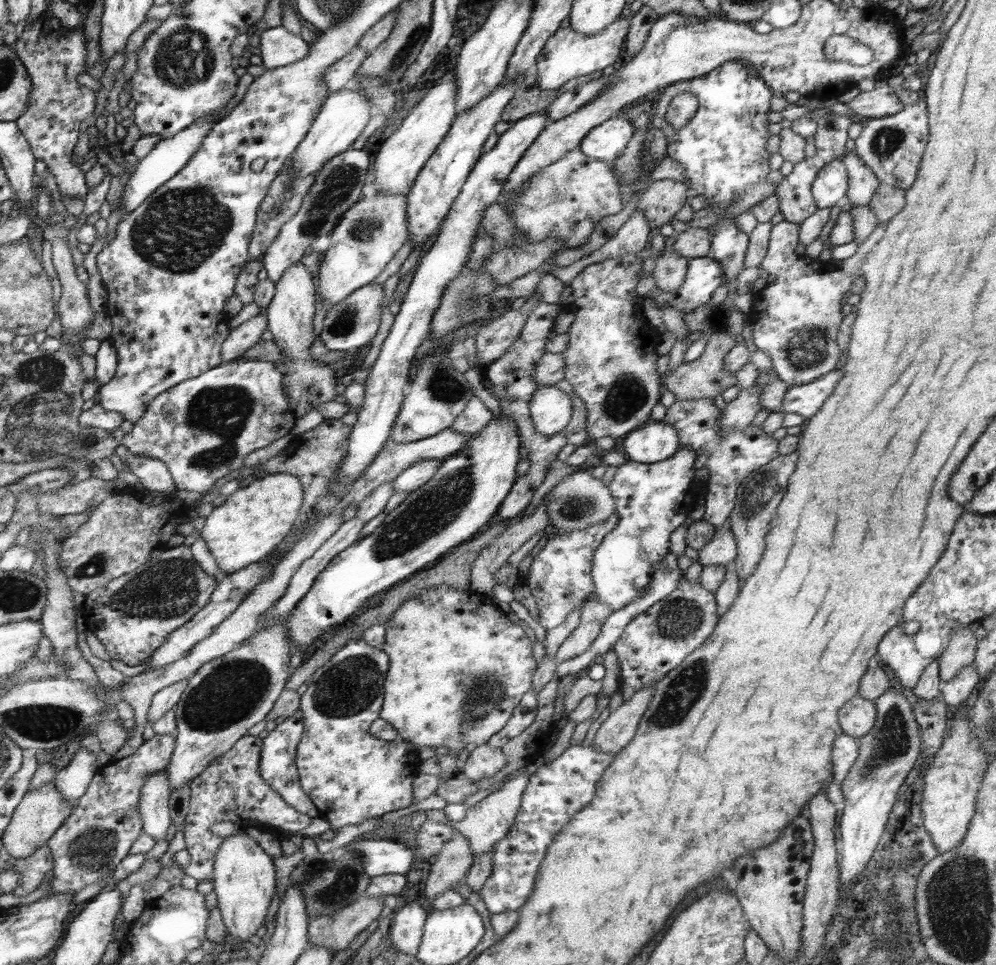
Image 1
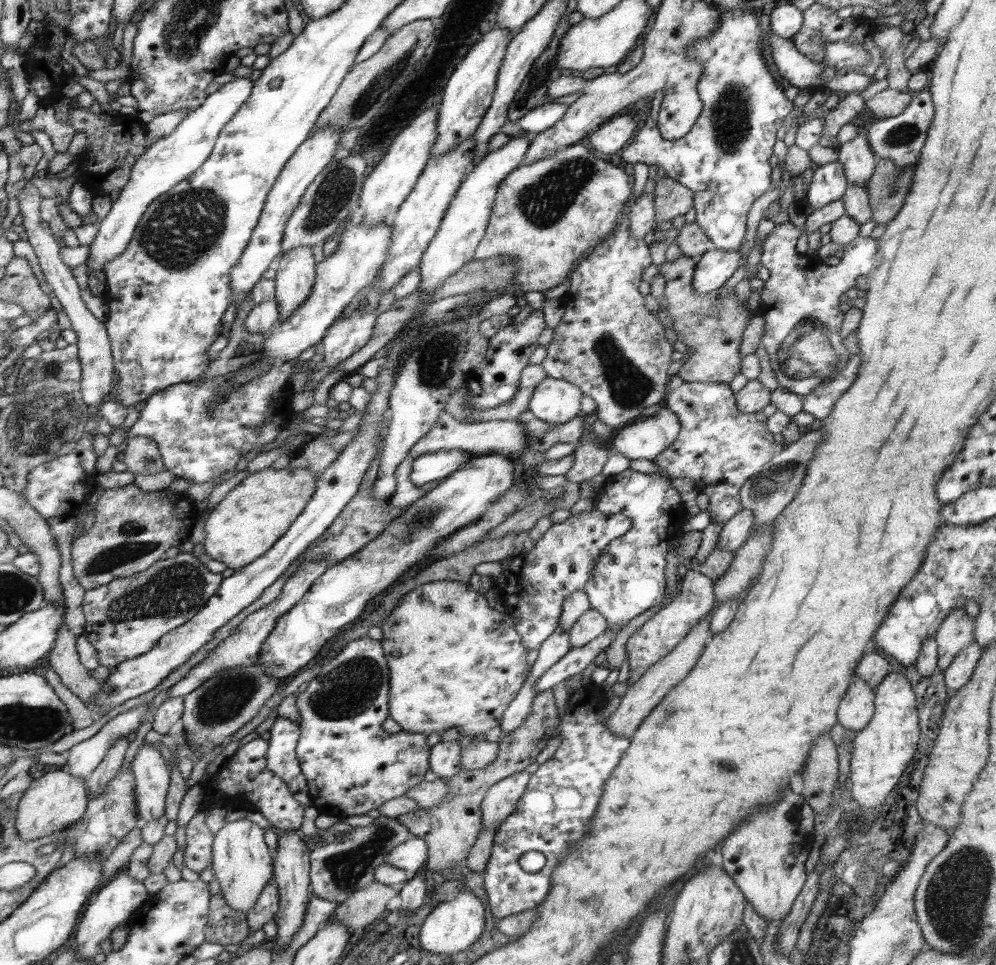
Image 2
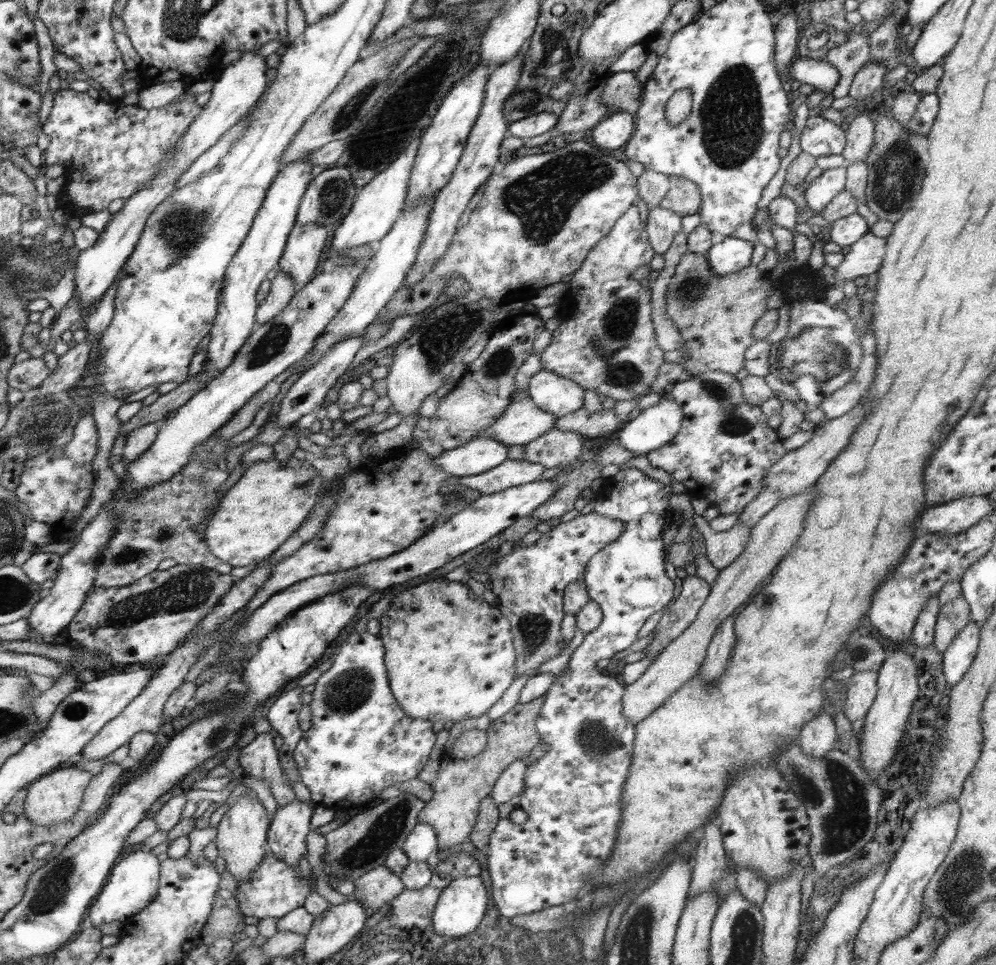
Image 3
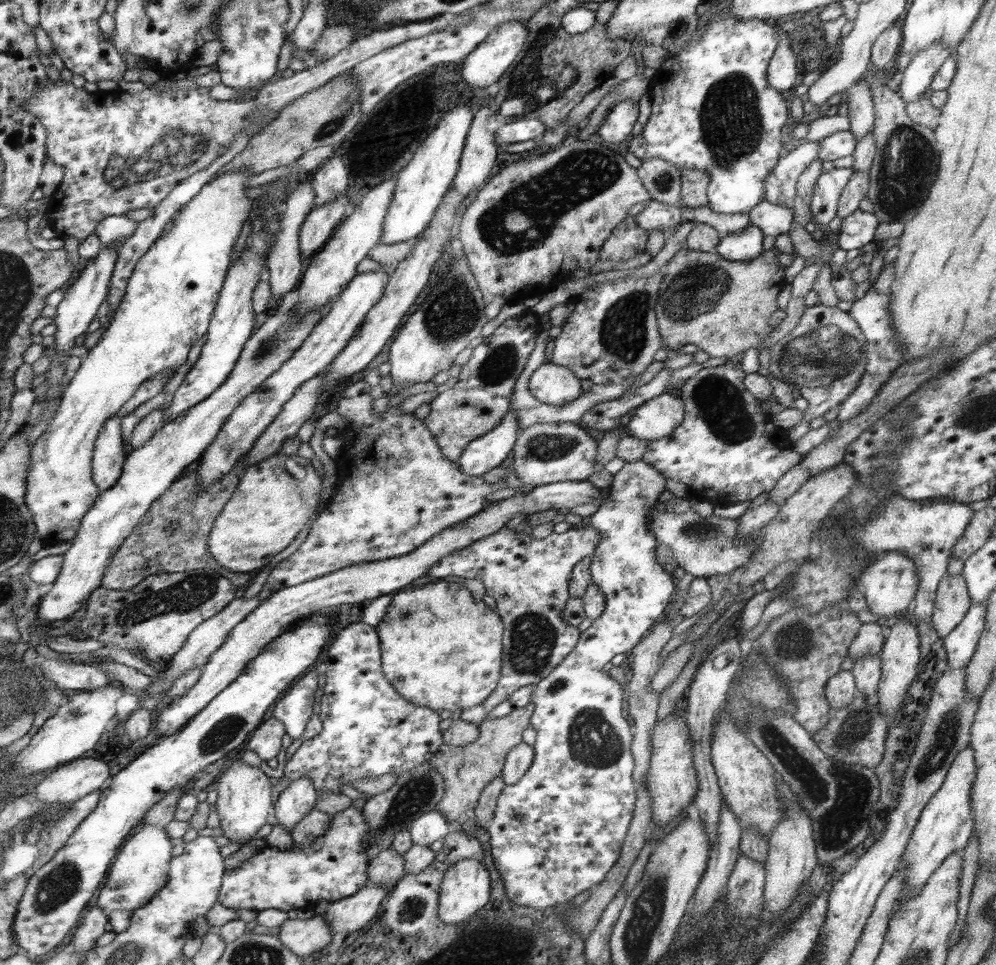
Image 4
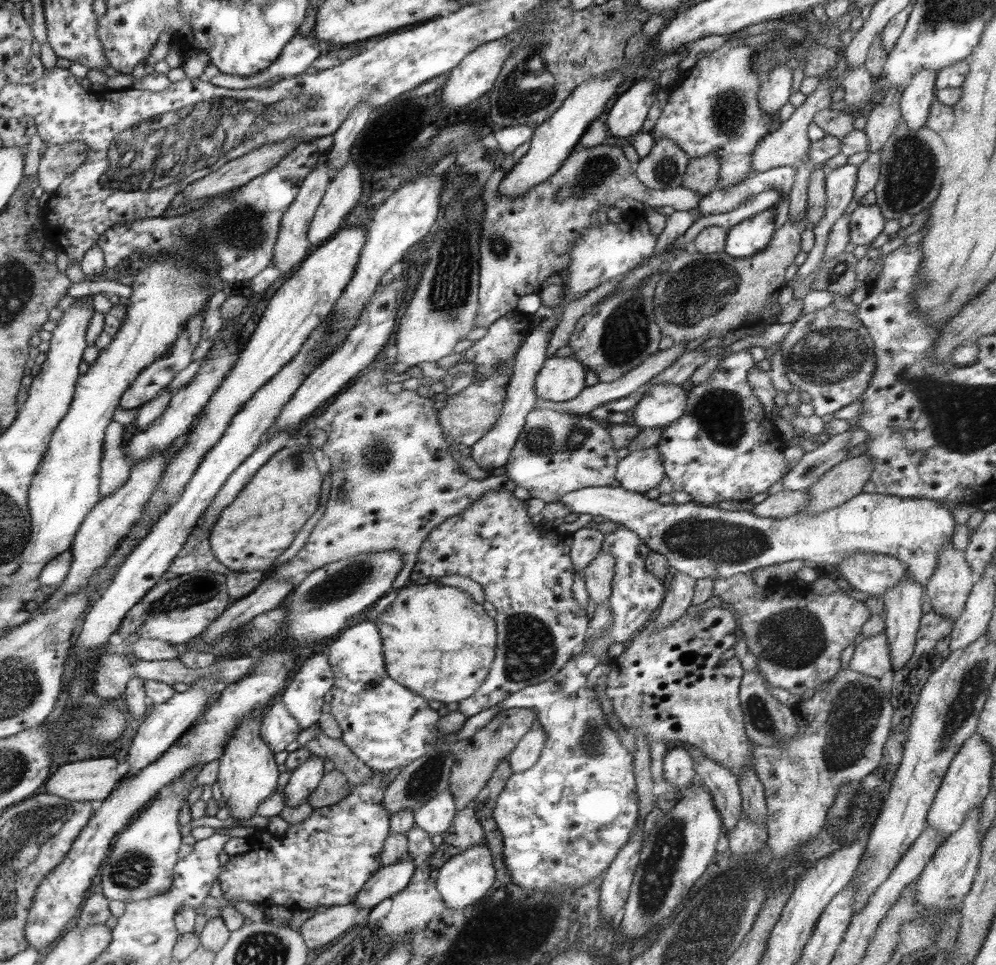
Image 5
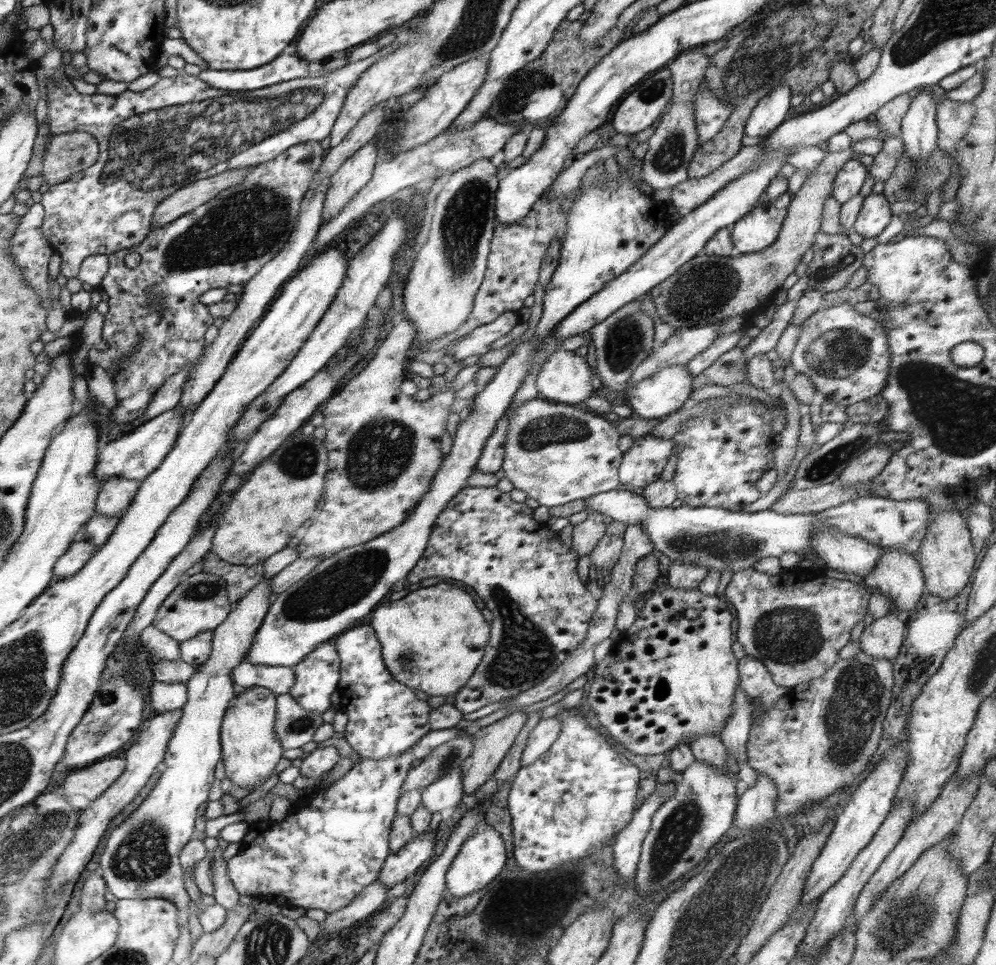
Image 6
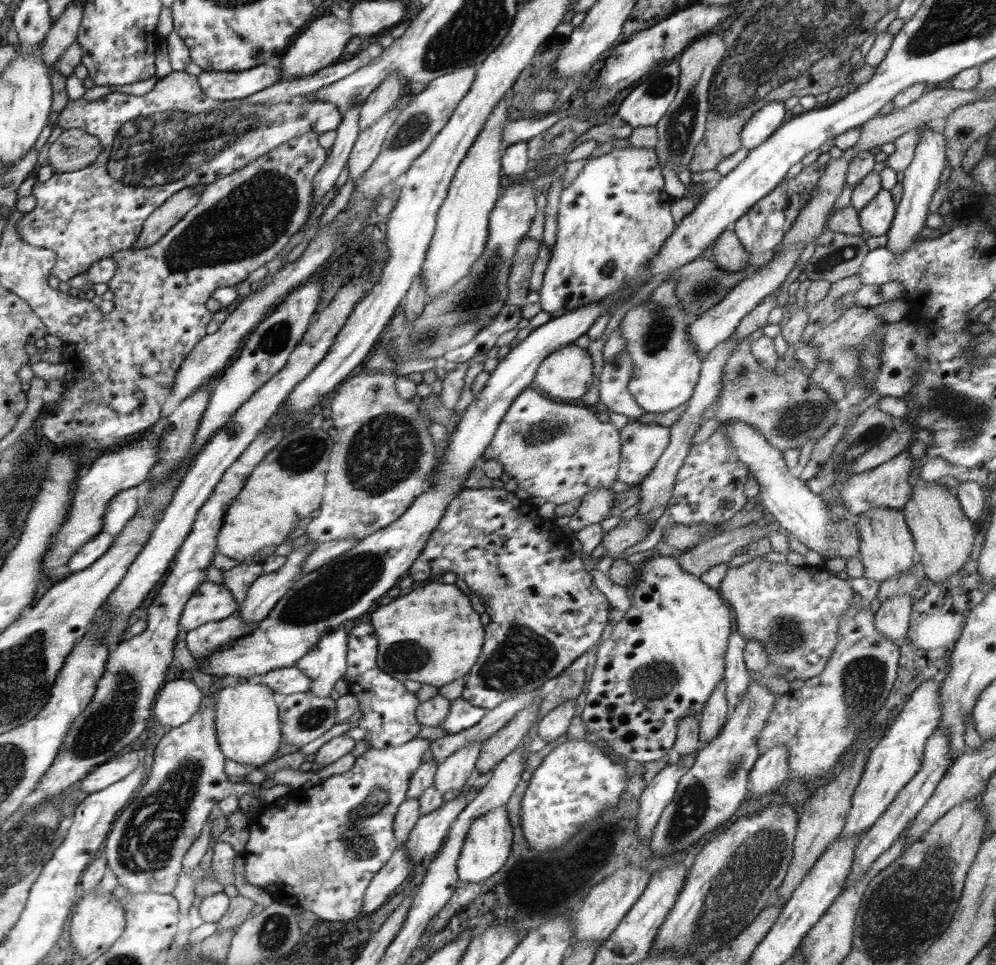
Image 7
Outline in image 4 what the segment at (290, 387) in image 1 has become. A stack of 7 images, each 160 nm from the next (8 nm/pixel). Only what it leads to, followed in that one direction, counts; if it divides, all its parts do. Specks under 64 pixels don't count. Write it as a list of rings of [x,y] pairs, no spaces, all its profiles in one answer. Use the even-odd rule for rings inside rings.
[[[341,194],[336,201],[314,207],[308,213],[299,230],[299,249],[304,260],[308,261],[308,256],[314,256],[329,241],[346,217],[344,211],[349,204],[348,195]]]

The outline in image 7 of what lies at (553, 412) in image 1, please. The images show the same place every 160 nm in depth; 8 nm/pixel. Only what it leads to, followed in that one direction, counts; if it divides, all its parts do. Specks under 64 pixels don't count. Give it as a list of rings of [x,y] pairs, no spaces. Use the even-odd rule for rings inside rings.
[[[566,344],[550,353],[537,370],[533,386],[552,400],[578,400],[585,397],[594,382],[590,354],[575,345]]]

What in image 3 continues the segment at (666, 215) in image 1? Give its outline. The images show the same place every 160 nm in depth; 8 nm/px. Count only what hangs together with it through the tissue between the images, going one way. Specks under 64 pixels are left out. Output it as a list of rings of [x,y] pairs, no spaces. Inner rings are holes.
[[[674,175],[669,177],[669,191],[665,197],[659,206],[682,217],[699,213],[703,201],[700,186],[696,182]]]

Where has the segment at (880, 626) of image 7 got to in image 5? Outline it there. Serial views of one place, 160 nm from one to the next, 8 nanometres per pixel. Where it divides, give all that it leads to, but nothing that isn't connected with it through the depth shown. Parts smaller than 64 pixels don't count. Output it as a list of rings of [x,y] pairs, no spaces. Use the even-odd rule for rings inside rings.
[[[881,632],[870,638],[858,639],[848,666],[864,676],[881,679],[891,669],[886,635]]]

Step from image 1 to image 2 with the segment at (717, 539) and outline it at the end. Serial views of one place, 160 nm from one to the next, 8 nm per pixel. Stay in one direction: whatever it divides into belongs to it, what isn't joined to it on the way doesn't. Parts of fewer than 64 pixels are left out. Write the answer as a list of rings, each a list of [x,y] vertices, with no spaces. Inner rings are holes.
[[[743,508],[723,525],[722,532],[718,536],[717,549],[731,550],[735,553],[750,538],[752,526],[752,511]]]

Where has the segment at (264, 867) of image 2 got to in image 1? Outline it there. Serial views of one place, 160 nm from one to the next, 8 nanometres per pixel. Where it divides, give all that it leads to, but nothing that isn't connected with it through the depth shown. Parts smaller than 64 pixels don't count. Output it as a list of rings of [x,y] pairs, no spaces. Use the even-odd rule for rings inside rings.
[[[244,829],[242,833],[227,836],[217,850],[214,861],[213,892],[217,897],[220,910],[228,934],[246,942],[258,928],[264,928],[268,906],[274,896],[274,862],[272,858],[252,840]]]

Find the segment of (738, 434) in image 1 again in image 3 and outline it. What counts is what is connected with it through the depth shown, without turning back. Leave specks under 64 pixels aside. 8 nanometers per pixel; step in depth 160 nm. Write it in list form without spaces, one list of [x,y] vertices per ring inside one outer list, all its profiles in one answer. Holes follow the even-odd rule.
[[[709,370],[689,377],[686,381],[677,381],[671,385],[667,396],[681,404],[685,420],[678,435],[669,445],[663,445],[660,449],[646,454],[651,466],[666,471],[674,481],[680,481],[688,490],[696,490],[696,496],[709,498],[711,504],[720,509],[720,515],[738,514],[764,490],[763,481],[768,476],[768,470],[784,458],[787,453],[783,446],[784,440],[768,427],[768,416],[763,414],[761,408],[750,405],[744,399],[741,381],[734,374]]]

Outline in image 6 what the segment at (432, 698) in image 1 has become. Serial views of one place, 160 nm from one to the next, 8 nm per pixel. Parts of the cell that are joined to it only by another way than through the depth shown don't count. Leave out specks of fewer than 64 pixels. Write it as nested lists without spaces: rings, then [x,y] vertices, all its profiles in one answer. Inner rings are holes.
[[[453,581],[411,588],[404,598],[387,600],[370,616],[381,642],[382,658],[386,658],[385,665],[390,666],[394,679],[428,696],[455,695],[469,685],[490,638],[490,624],[474,604],[470,590],[456,588]]]

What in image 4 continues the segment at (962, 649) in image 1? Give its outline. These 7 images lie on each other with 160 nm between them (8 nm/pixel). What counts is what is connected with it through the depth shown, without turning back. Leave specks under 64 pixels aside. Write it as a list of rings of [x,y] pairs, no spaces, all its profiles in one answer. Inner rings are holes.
[[[963,574],[944,575],[937,586],[933,615],[930,618],[940,638],[948,636],[962,622],[971,603]]]

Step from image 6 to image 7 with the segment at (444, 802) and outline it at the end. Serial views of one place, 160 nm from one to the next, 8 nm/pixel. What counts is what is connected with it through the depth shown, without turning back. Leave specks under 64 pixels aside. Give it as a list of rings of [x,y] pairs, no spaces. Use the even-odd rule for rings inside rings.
[[[484,741],[469,742],[464,748],[448,757],[443,764],[437,766],[433,784],[442,794],[460,792],[466,780],[470,778],[472,770],[476,768],[477,754]]]

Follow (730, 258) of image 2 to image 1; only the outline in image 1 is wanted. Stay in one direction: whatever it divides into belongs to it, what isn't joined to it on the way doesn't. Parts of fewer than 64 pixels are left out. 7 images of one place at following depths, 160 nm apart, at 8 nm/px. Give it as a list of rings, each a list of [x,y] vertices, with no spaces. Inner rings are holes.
[[[711,256],[689,259],[685,282],[676,293],[663,291],[654,285],[646,296],[657,308],[671,306],[683,314],[696,311],[712,298],[714,290],[724,282],[724,266]]]

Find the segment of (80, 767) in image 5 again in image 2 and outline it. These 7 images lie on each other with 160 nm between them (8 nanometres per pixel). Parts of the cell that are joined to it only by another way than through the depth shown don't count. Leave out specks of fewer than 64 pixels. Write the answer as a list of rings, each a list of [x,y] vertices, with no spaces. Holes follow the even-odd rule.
[[[63,768],[33,779],[17,804],[16,827],[20,837],[25,840],[44,838],[80,821],[88,810],[89,796],[85,782],[86,779]]]

